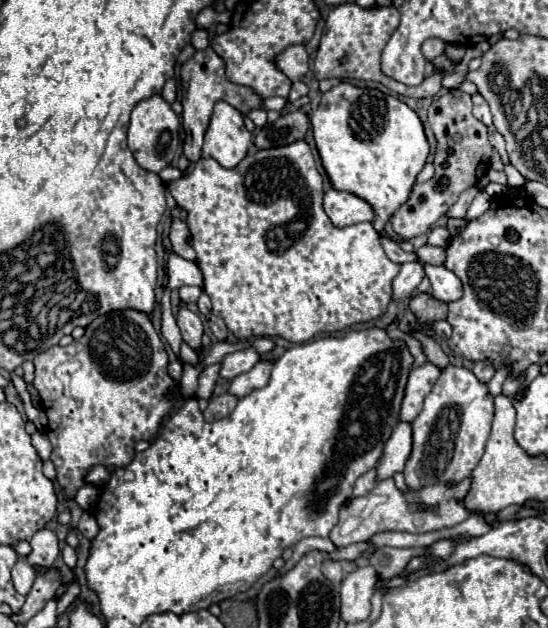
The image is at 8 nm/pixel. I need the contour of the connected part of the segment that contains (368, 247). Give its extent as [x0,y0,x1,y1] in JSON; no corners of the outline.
[169,140,401,344]

